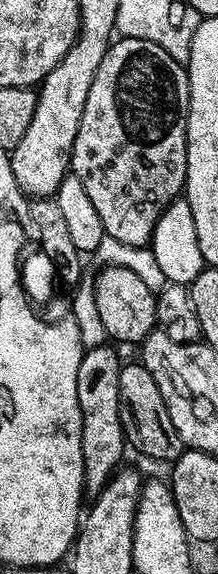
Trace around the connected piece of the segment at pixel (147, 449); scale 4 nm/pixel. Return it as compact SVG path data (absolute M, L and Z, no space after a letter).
M140 363L122 364L118 376L118 395L119 419L128 448L153 461L172 463L180 459L187 447L183 439L179 439L175 423L171 423L171 415L167 415L167 403L159 391L159 383L151 379L151 371Z

